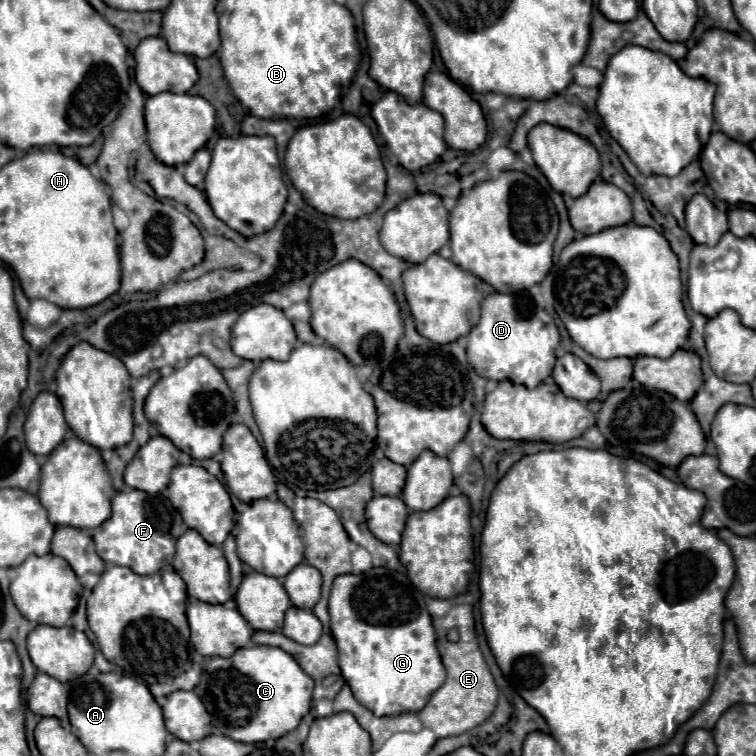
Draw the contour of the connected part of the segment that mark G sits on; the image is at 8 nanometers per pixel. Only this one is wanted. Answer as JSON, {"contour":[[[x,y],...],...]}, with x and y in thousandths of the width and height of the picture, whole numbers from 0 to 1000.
{"contour":[[[507,750],[491,753],[478,761],[448,761],[440,769],[435,790],[438,837],[448,858],[448,882],[464,909],[470,925],[491,938],[499,948],[557,940],[570,917],[586,906],[589,882],[578,861],[575,832],[562,800],[562,790],[541,771],[541,766],[525,755]]]}

